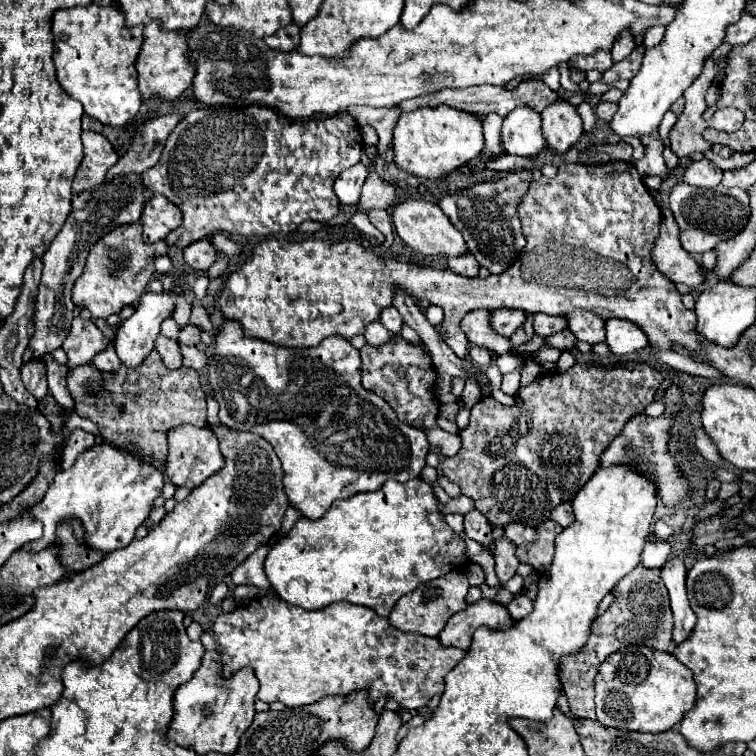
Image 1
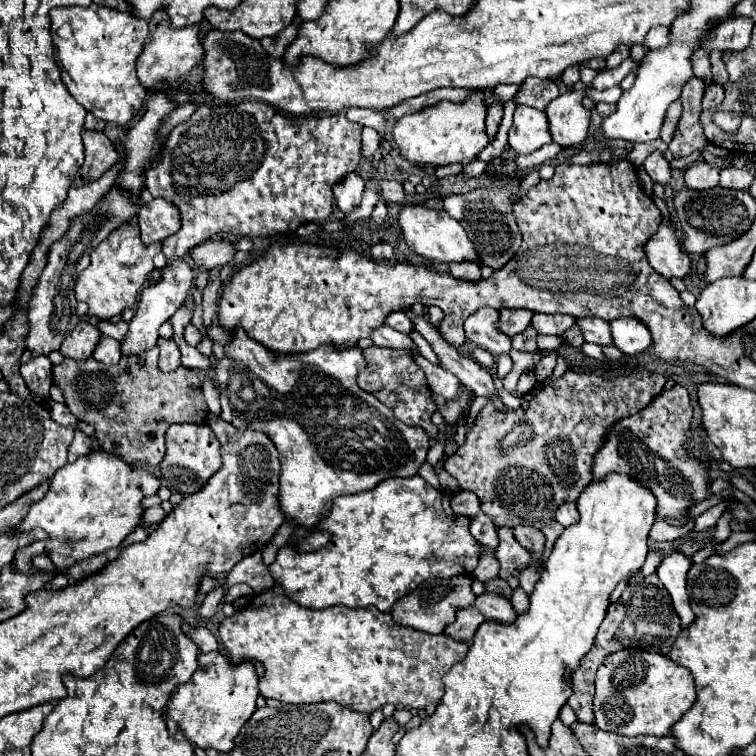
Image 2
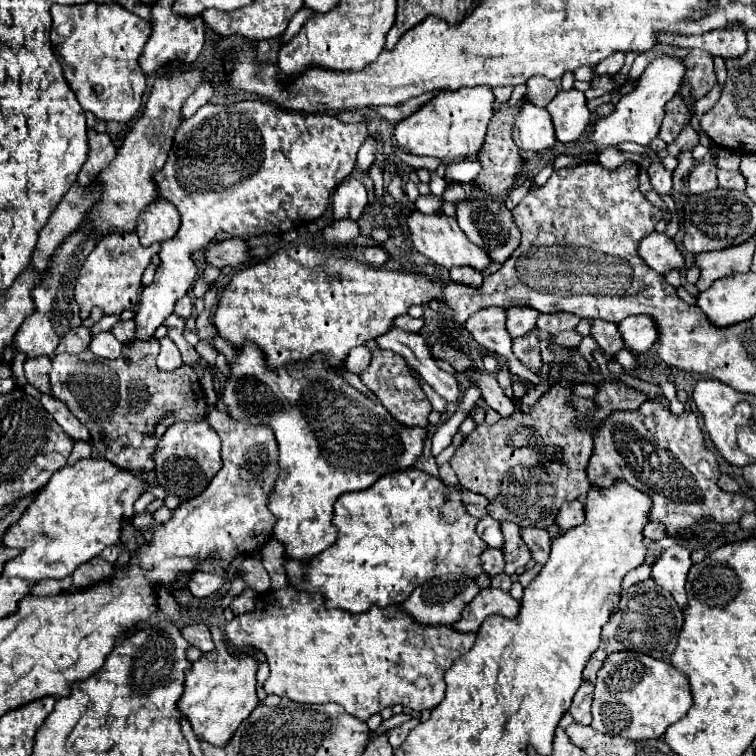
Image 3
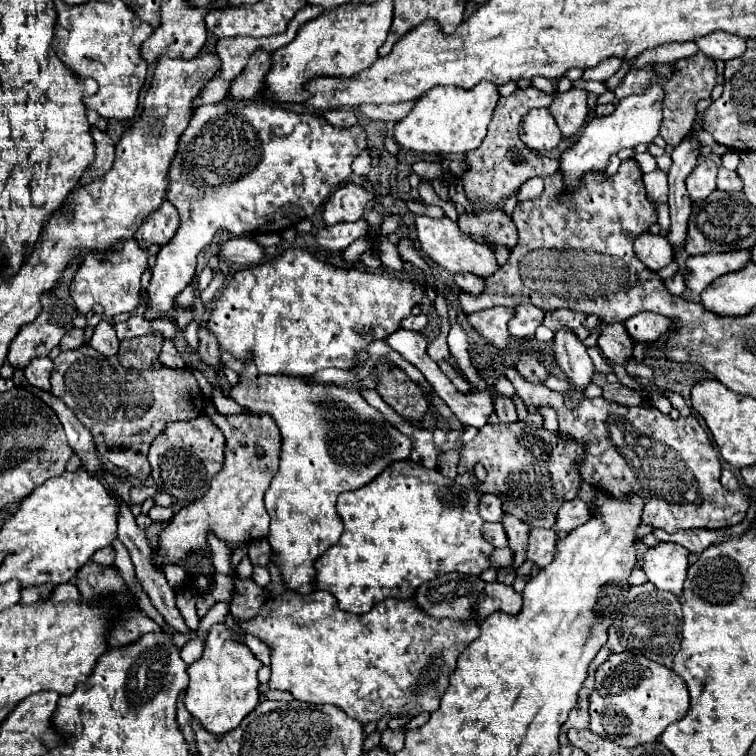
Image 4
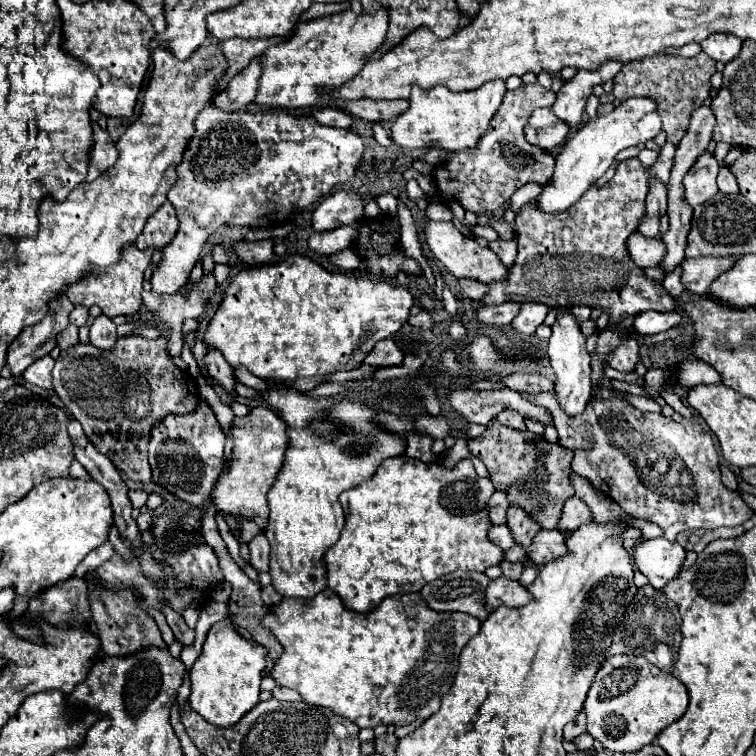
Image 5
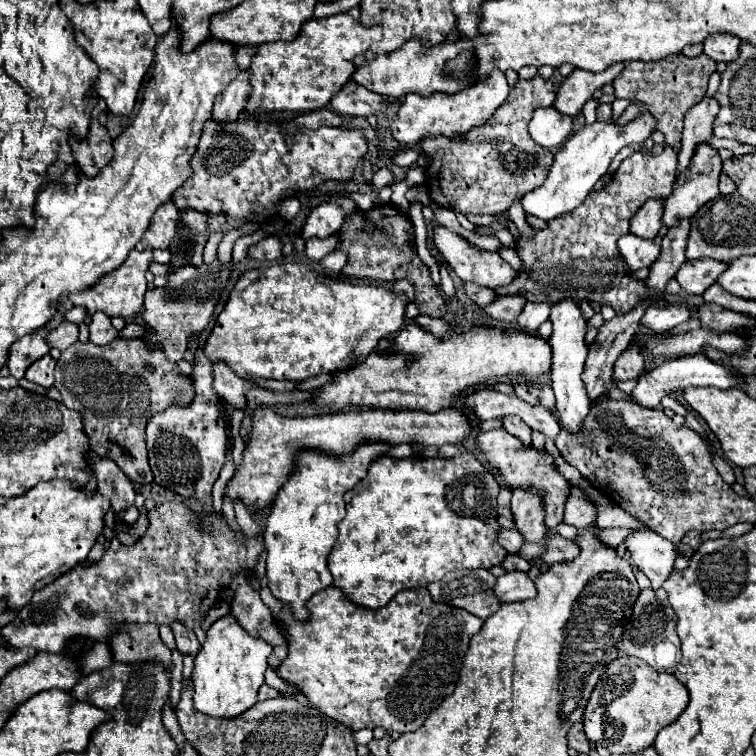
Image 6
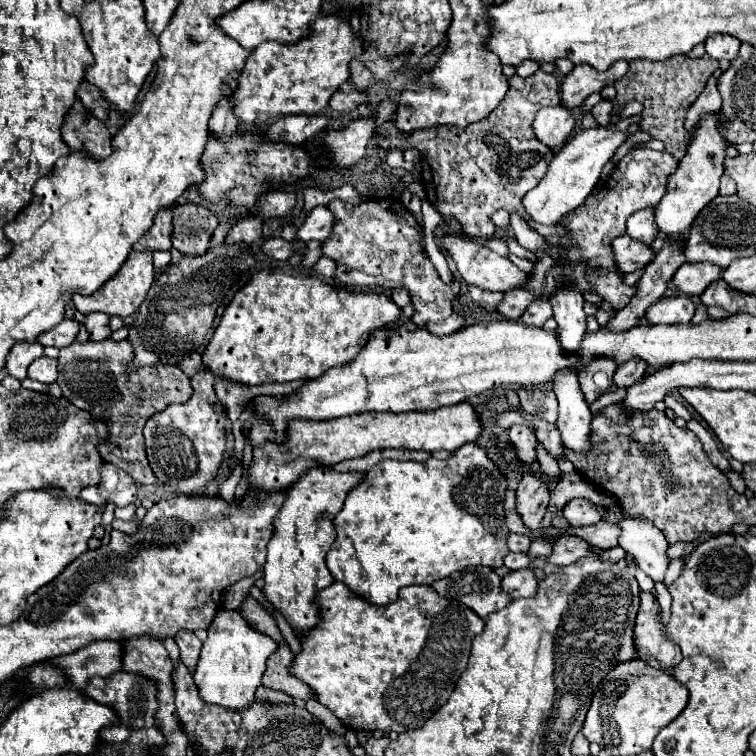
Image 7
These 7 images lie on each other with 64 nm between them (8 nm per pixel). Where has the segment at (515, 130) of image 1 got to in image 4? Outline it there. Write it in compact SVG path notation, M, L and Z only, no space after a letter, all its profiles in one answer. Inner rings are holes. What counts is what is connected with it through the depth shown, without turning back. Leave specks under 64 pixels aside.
M534 108L522 122L520 138L534 150L546 152L560 144L562 132L548 108Z

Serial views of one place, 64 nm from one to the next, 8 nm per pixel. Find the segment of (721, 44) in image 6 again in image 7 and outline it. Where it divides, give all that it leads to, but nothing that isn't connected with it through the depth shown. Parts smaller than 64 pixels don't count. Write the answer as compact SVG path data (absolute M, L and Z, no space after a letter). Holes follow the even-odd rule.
M714 34L714 36L708 36L706 38L706 54L716 58L716 60L734 60L736 54L738 54L738 48L740 48L740 40L736 40L734 36L724 36L724 34Z

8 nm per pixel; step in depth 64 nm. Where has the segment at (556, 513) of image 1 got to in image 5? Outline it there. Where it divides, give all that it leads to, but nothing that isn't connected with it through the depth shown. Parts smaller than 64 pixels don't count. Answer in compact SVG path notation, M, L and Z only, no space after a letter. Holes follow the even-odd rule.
M572 496L562 508L558 530L576 530L578 526L590 524L590 522L592 522L592 512L590 512L588 504L582 502L580 498Z

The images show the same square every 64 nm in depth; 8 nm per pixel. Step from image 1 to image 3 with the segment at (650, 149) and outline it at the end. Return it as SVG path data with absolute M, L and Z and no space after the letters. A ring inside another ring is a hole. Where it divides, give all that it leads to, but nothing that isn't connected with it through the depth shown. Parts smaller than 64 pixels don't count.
M654 158L652 166L648 168L648 178L650 178L652 188L654 188L660 196L670 192L670 188L672 188L672 174L658 162L658 158Z

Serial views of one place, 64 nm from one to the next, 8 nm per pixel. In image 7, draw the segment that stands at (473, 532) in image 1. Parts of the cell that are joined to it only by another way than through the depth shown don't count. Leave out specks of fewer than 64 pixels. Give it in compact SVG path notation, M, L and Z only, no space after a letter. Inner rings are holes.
M512 534L512 536L508 538L508 548L510 548L512 552L522 552L522 554L526 554L528 548L530 548L530 544L532 544L532 538L526 536L526 534Z

